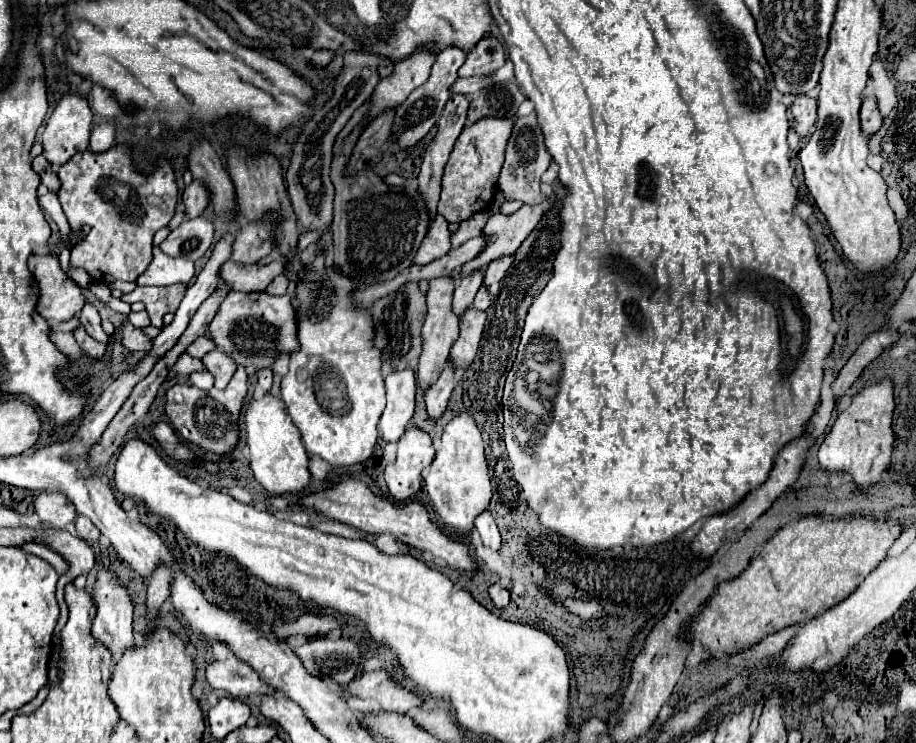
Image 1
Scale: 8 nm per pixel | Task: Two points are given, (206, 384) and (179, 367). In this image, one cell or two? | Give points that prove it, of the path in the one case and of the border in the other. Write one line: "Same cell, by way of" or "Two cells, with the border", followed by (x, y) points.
Two cells, with the border (189, 378), (194, 373), (202, 373), (207, 371)

